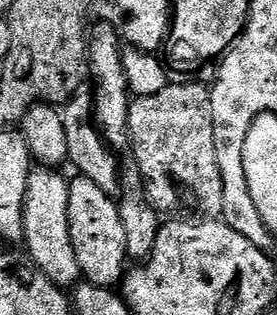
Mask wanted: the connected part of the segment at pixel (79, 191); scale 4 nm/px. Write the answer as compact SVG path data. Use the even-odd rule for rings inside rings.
M75 177L70 180L70 185L70 233L82 278L99 287L114 288L122 280L129 263L125 249L125 225L121 225L118 202L91 179Z

